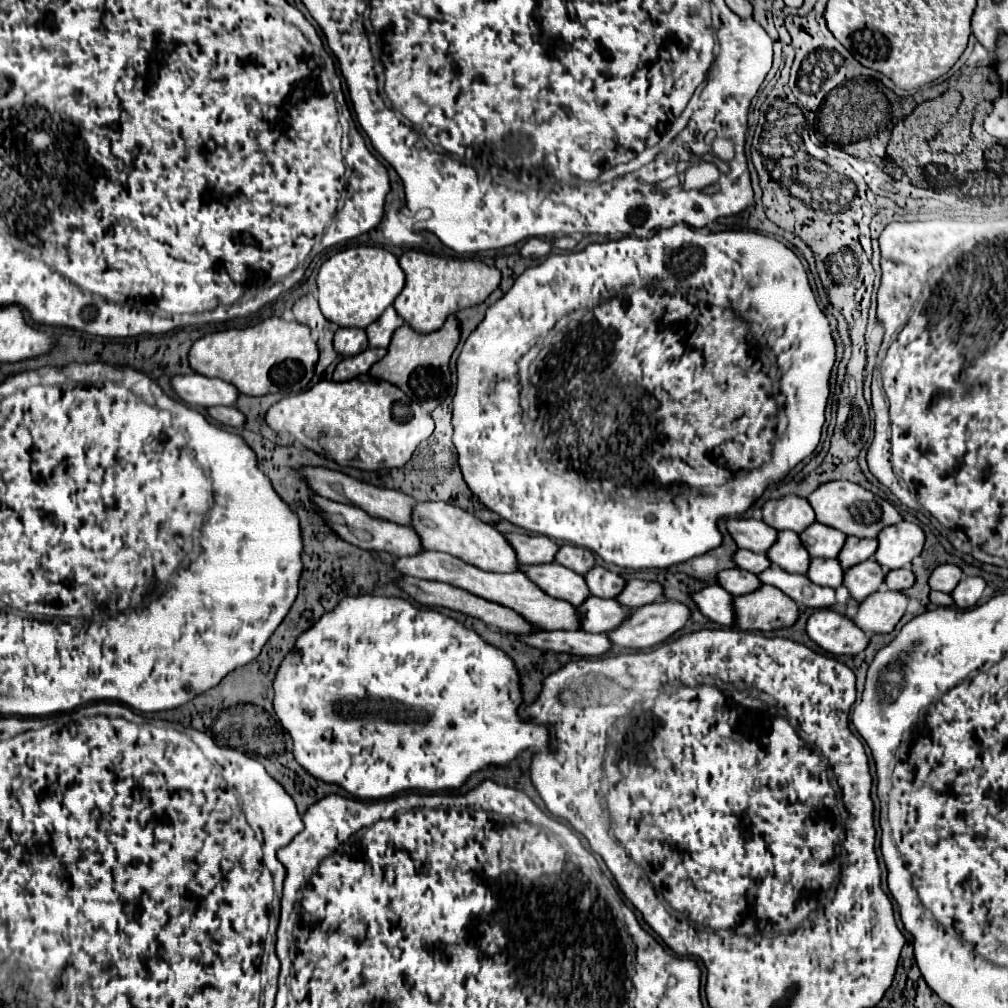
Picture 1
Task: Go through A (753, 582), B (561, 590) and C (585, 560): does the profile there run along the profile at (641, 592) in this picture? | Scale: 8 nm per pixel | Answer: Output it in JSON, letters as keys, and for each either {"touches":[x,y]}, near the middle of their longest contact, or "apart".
{"A":"apart","B":"apart","C":"apart"}

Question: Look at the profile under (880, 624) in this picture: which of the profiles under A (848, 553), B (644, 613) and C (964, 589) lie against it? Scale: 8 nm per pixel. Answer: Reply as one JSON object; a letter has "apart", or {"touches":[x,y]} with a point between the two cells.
{"A":"apart","B":"apart","C":"apart"}

